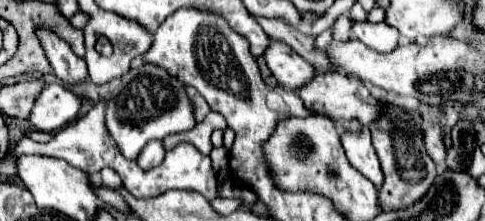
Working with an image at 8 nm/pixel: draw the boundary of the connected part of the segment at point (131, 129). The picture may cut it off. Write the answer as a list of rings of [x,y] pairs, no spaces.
[[[136,61],[130,71],[122,75],[106,109],[106,127],[126,159],[136,159],[148,141],[190,131],[194,123],[194,105],[186,93],[186,85],[182,85],[180,79],[174,79],[168,71],[146,61]]]

